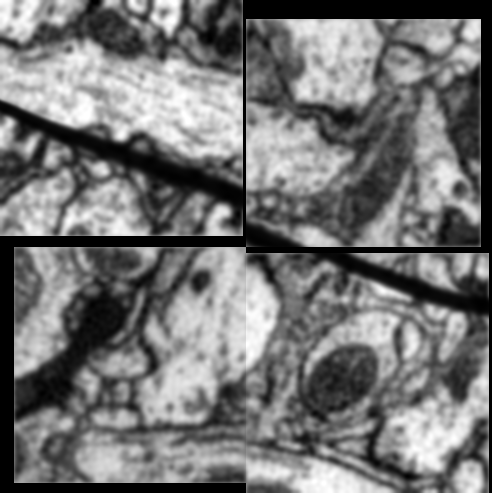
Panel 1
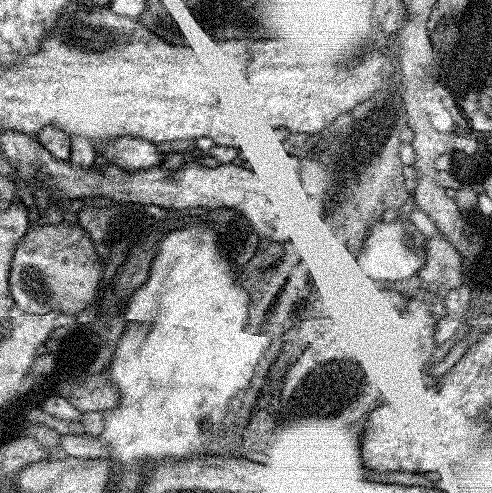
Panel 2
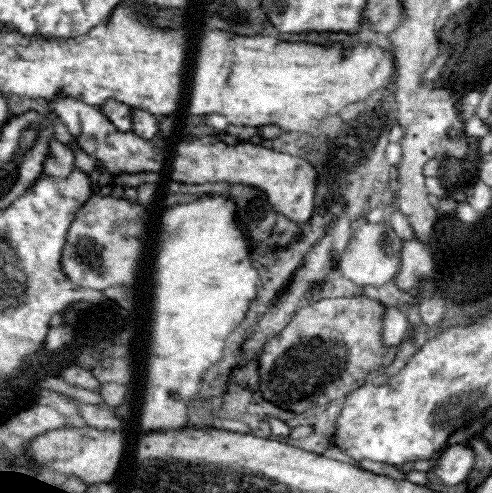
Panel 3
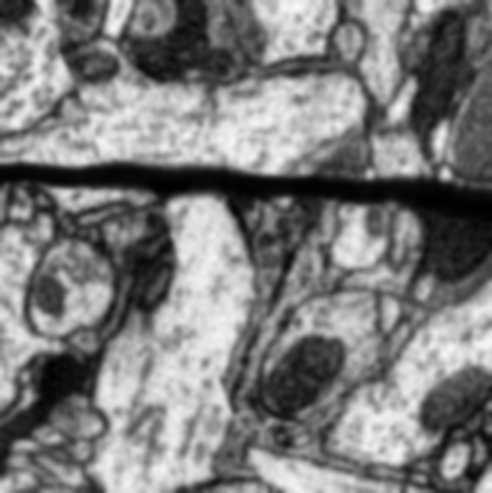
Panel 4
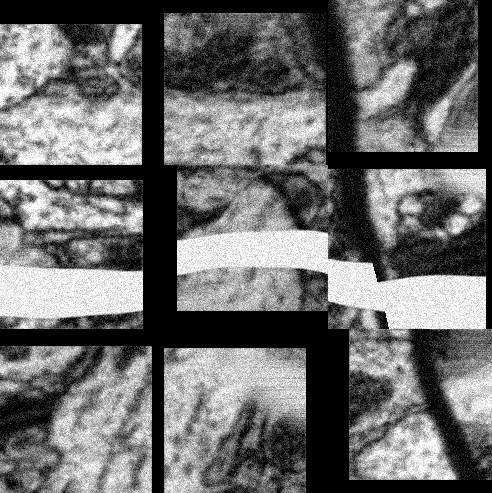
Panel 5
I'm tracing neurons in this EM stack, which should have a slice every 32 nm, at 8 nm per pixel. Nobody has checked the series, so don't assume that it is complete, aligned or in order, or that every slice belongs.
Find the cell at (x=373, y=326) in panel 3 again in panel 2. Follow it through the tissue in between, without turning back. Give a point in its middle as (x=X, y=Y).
(x=345, y=367)

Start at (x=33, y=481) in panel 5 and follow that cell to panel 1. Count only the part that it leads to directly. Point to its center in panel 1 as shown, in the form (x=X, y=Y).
(x=122, y=390)

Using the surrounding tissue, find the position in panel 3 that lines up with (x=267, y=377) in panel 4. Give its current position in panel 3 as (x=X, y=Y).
(x=264, y=370)

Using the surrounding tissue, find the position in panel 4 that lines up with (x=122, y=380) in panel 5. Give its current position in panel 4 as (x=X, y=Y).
(x=149, y=331)

